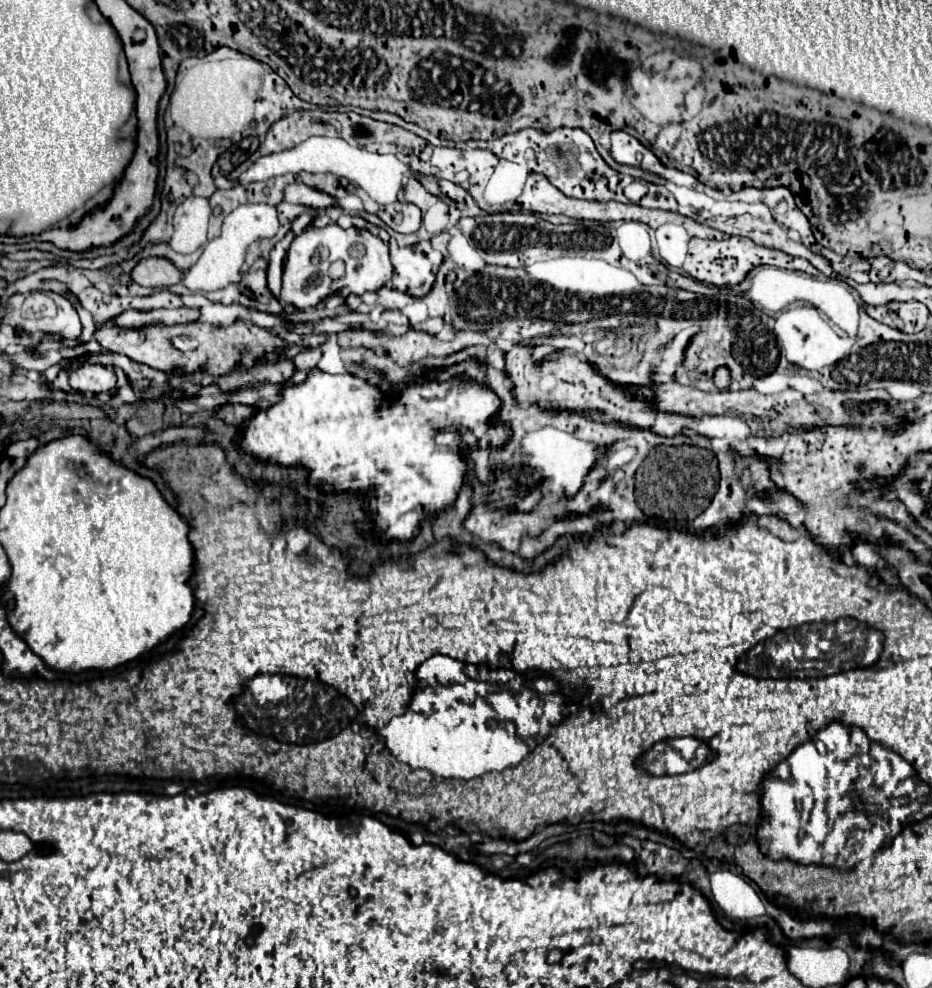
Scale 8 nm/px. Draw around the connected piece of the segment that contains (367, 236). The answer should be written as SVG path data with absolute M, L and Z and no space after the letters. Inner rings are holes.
M329 223L321 229L309 227L301 235L297 235L287 251L285 269L283 269L283 289L281 301L283 305L293 305L299 311L317 305L331 293L341 289L341 295L347 297L351 293L363 295L367 291L377 291L387 281L391 281L393 265L389 257L389 247L369 231L359 231L355 227L341 229L337 223ZM341 259L345 263L345 277L333 281L329 277L329 267L333 261Z

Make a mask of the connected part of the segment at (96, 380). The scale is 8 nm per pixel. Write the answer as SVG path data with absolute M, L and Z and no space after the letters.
M81 365L69 375L69 383L77 393L107 393L115 389L117 377L109 367L103 365Z

